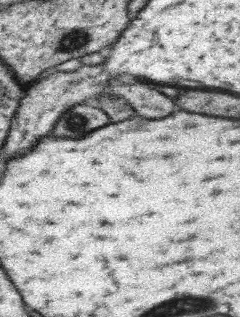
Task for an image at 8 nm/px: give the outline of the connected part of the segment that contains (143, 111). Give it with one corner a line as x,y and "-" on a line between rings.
110,85
103,95
112,95
120,99
130,99
130,105
140,117
148,119
164,119
174,113
176,101
172,101
168,95
160,93
158,89
152,89
148,85

